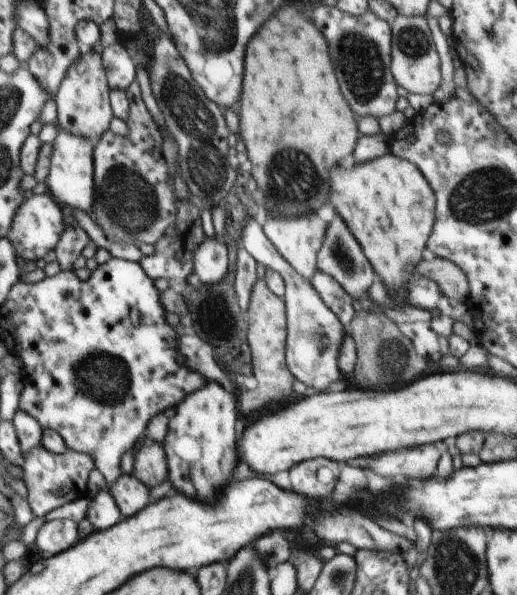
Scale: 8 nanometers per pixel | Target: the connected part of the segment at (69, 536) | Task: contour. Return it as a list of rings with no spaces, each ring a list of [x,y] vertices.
[[[72,519],[47,521],[38,531],[36,545],[42,553],[48,553],[48,555],[62,553],[79,541],[78,528],[79,525]]]

